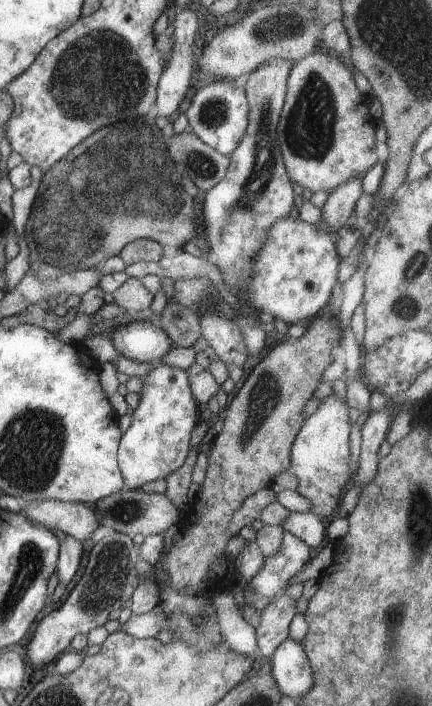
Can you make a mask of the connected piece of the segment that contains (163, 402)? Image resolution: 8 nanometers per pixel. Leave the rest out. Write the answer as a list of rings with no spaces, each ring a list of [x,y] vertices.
[[[158,362],[151,373],[145,378],[140,395],[140,404],[133,412],[133,420],[126,432],[121,434],[117,461],[121,475],[124,479],[124,490],[140,490],[147,482],[165,479],[177,468],[184,464],[191,450],[190,434],[194,426],[202,422],[199,416],[198,403],[192,396],[188,373],[179,368],[170,367]]]

